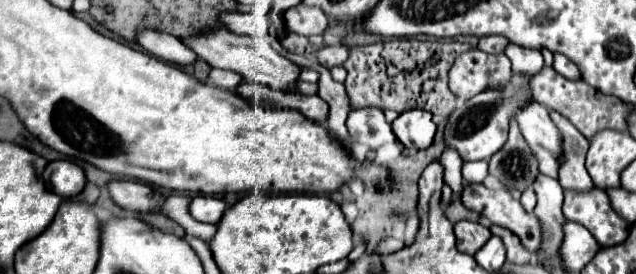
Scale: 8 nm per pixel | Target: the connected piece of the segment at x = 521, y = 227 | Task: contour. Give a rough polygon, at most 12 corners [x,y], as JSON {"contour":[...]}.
{"contour":[[463,182],[459,198],[478,222],[517,234],[535,254],[541,226],[507,190]]}

